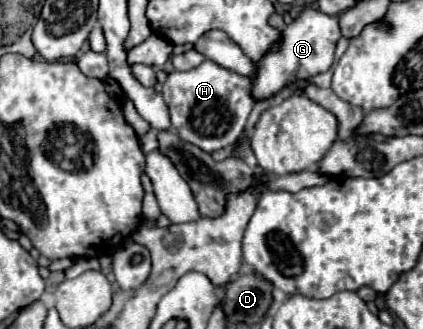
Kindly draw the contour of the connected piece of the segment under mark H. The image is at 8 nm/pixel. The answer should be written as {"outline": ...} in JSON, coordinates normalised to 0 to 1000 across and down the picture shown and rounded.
{"outline":[[[485,179],[475,198],[447,216],[400,222],[381,283],[400,319],[404,374],[423,416],[489,465],[504,465],[513,453],[546,447],[574,404],[584,356],[603,319],[603,301],[593,295],[593,258],[598,252],[589,234],[527,210]]]}

